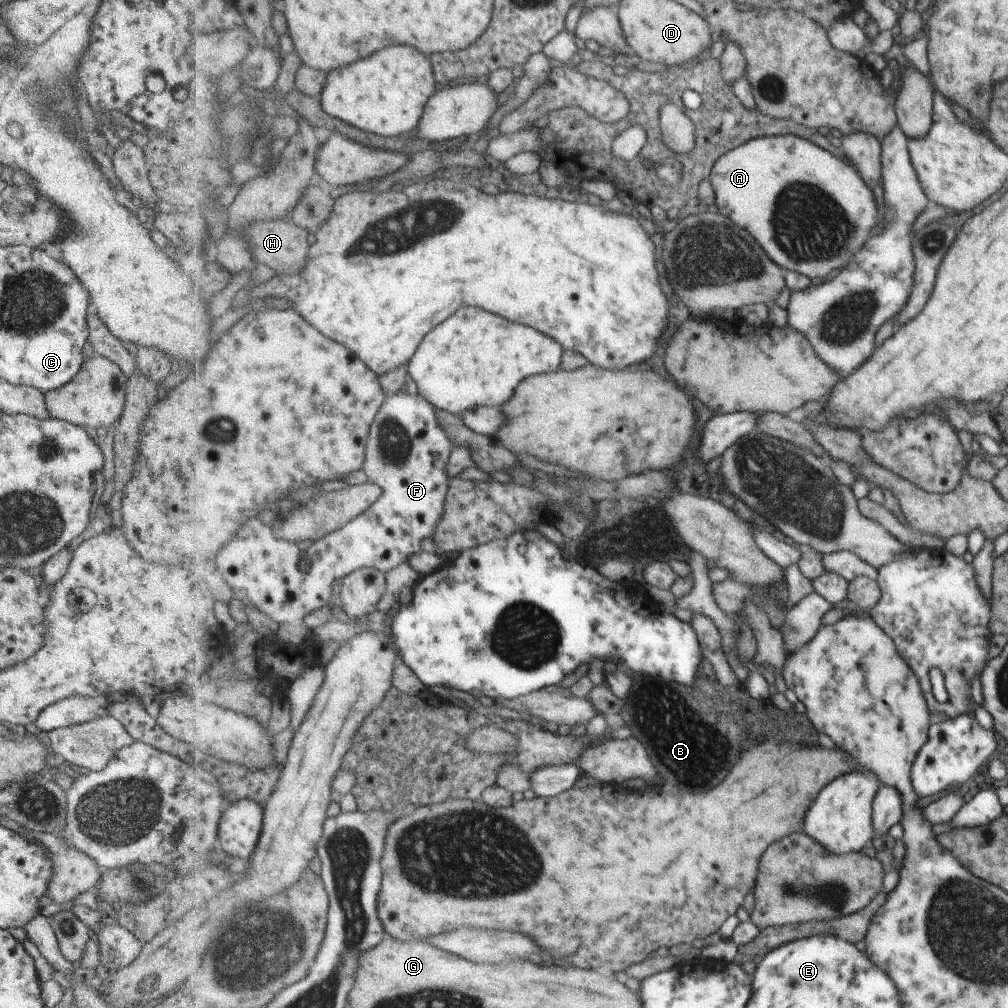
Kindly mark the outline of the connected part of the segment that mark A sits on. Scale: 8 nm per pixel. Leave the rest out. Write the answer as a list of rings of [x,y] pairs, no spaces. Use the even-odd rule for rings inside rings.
[[[793,134],[752,139],[721,155],[710,183],[720,213],[747,230],[780,268],[793,270],[809,280],[817,277],[827,280],[847,267],[867,240],[871,228],[877,224],[873,194],[854,167],[815,142]]]

